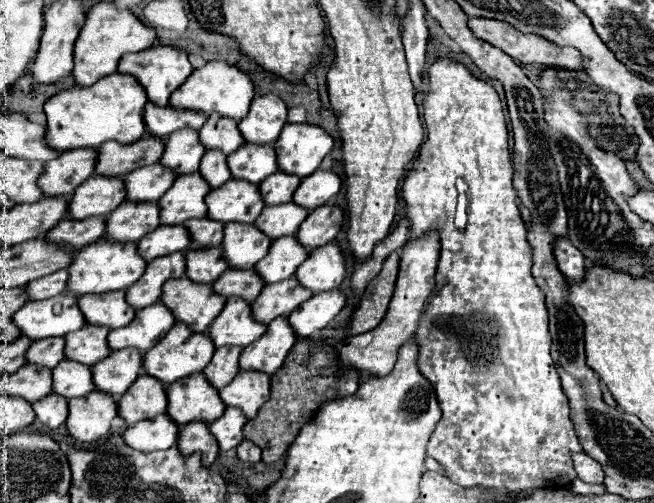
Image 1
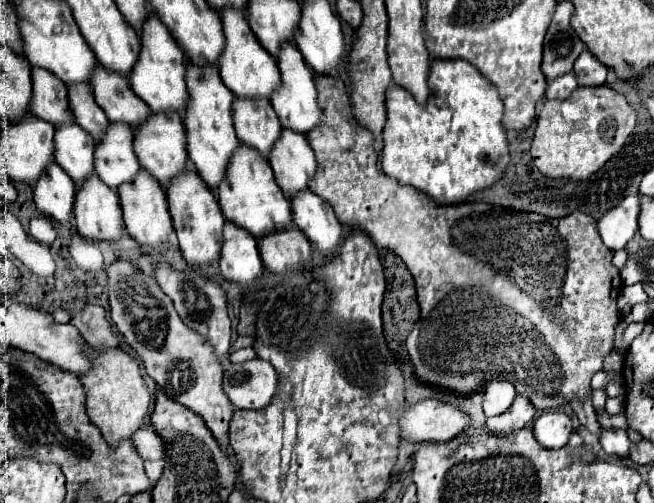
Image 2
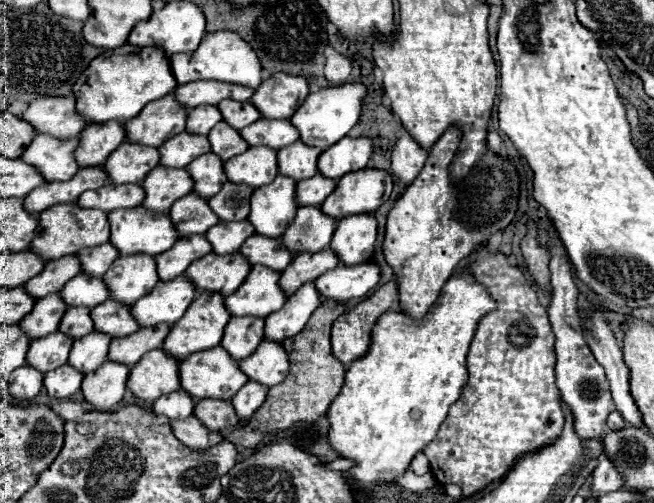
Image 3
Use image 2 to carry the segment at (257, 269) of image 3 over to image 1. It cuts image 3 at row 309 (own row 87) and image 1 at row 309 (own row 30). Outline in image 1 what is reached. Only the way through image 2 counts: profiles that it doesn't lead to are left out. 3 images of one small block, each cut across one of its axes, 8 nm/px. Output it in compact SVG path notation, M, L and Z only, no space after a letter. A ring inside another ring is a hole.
M228 298L224 310L216 316L216 320L208 328L208 336L214 346L250 346L266 332L264 324L258 324L252 318L250 302L242 298Z

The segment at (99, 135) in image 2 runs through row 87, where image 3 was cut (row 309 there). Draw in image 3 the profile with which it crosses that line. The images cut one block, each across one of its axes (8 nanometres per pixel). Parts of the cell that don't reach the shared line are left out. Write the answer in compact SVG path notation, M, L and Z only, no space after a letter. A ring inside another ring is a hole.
M88 308L66 310L64 320L60 322L60 332L68 334L74 340L78 340L78 338L94 332L94 322L90 318L90 310Z

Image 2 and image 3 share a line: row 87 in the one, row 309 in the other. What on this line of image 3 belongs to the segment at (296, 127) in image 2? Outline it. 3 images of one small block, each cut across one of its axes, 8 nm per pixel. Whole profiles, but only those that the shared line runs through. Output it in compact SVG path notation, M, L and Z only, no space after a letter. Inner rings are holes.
M308 282L288 298L288 302L276 312L266 318L264 338L272 342L284 342L286 338L296 336L304 330L312 312L322 304L320 294L316 294L316 286Z

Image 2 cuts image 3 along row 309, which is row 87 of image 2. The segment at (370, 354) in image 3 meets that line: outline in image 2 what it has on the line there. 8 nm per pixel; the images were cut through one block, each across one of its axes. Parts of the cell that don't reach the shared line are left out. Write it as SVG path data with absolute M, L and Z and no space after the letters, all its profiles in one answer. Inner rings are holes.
M432 60L430 90L432 96L424 106L416 104L404 88L388 90L382 170L396 182L424 192L438 206L464 204L476 192L494 186L510 164L510 146L502 124L504 104L496 86L464 60Z

